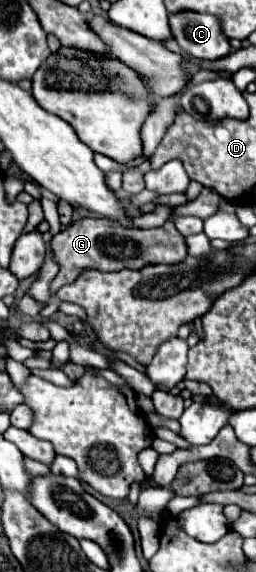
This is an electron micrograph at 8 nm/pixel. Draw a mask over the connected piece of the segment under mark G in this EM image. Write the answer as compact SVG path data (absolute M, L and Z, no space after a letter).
M84 218L66 228L62 228L52 238L52 254L58 264L58 274L50 282L50 298L56 296L62 284L72 282L82 268L94 268L100 272L116 272L122 268L138 270L148 264L180 264L186 260L186 242L174 226L174 220L166 220L164 226L152 230L122 228L120 224L110 224L102 218Z

